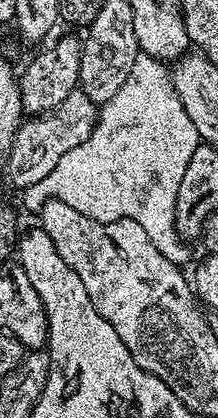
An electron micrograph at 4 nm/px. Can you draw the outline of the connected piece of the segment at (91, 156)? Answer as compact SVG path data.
M139 53L124 86L117 91L113 99L100 108L89 139L80 146L73 147L68 154L61 155L61 159L48 176L25 189L22 194L23 203L32 213L41 210L45 202L54 200L66 203L75 211L80 211L89 219L98 222L133 219L144 228L153 247L157 247L157 251L161 252L165 259L183 265L189 257L190 248L176 233L176 199L189 160L200 143L199 132L186 114L184 105L175 96L168 68L152 56Z

